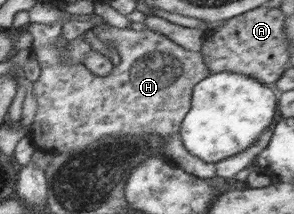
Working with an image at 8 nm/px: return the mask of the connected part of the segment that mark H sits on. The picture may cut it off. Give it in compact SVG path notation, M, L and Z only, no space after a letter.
M59 21L54 25L44 25L43 23L31 22L27 29L34 35L33 42L33 52L36 54L36 59L39 61L39 66L41 67L41 76L33 83L33 95L36 97L38 103L37 112L30 129L30 137L33 139L33 143L38 149L47 149L56 153L64 152L65 154L69 151L80 150L86 144L92 143L95 139L110 134L111 136L131 136L132 134L158 134L159 136L170 136L176 134L179 130L179 125L183 122L183 118L186 116L188 110L191 109L191 91L195 88L196 84L199 84L201 80L210 75L210 70L208 70L207 63L204 63L203 55L199 52L186 51L167 39L163 34L152 31L150 29L135 31L131 28L116 28L110 26L110 28L96 30L93 32L96 38L102 39L104 42L109 42L111 47L114 47L120 60L118 65L112 67L111 73L108 73L106 77L98 77L92 74L91 71L85 69L83 65L70 65L64 60L64 55L62 55L62 49L58 49L58 37L62 33L62 24L64 21Z

